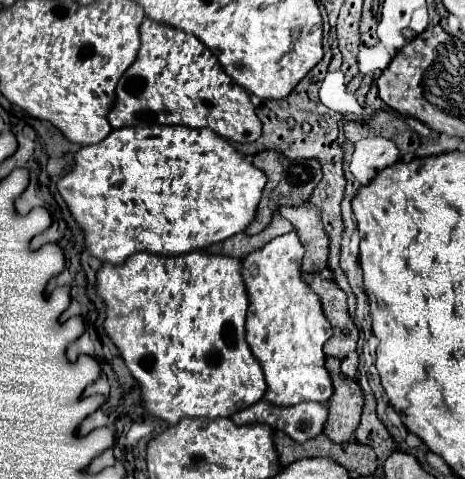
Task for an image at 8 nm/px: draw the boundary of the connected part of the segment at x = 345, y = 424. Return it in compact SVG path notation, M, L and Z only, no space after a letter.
M334 357L326 359L326 371L330 373L334 393L328 399L328 423L324 425L324 435L334 443L346 443L354 439L354 429L362 413L362 391L356 381L348 379L340 371L340 361Z

